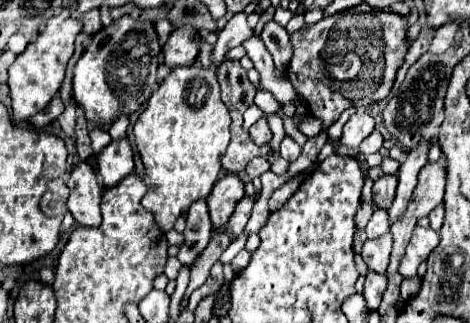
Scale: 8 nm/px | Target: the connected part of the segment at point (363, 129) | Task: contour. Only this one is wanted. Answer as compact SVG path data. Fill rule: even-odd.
M357 111L343 127L343 137L341 143L347 147L359 147L365 137L369 137L375 129L375 119L373 115L365 111Z

